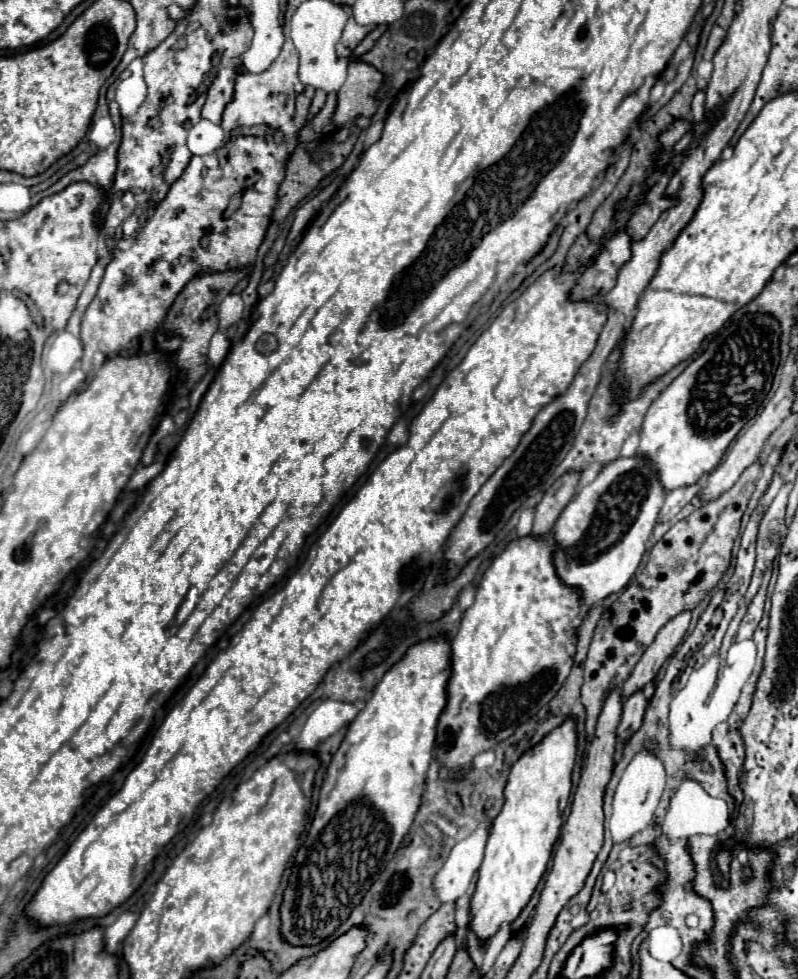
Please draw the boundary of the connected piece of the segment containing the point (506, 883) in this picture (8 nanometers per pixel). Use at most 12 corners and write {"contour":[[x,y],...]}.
{"contour":[[566,718],[512,766],[470,904],[514,922],[560,836],[578,734]]}

